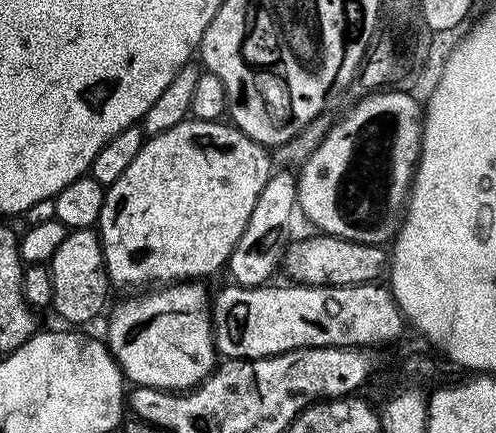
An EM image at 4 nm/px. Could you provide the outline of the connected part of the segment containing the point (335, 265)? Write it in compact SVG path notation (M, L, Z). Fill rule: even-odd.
M331 234L315 236L319 238L303 238L300 242L292 241L288 245L282 260L282 265L287 266L287 274L292 283L304 286L360 286L366 282L375 284L379 278L388 273L389 254L383 246L374 246L364 242L354 242L348 238L334 238Z

